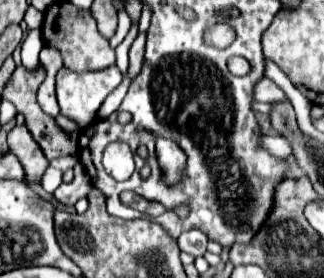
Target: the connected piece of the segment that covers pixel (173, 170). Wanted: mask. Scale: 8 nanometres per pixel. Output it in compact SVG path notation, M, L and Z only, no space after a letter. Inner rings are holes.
M156 138L156 154L164 172L164 180L168 184L176 184L182 178L186 154L178 148L176 142L166 140L166 138Z

